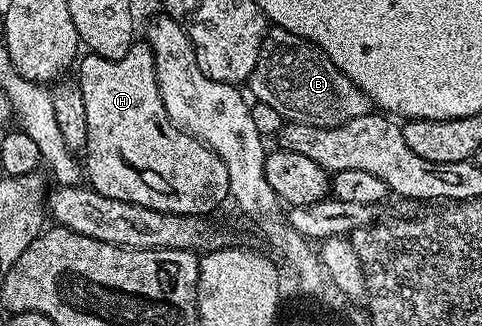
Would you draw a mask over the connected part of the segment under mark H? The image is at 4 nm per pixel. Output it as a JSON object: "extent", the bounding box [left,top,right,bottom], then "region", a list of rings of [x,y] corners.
{"extent":[78,42,229,217],"region":[[[133,42],[126,57],[121,59],[107,59],[91,53],[85,56],[78,63],[78,84],[82,105],[86,105],[87,124],[82,163],[92,190],[102,193],[102,197],[114,197],[114,201],[128,201],[134,205],[144,205],[146,209],[169,211],[175,215],[208,217],[213,214],[211,211],[223,205],[224,199],[226,203],[229,198],[226,165],[222,165],[222,157],[218,157],[218,153],[172,124],[172,118],[166,113],[166,105],[162,105],[154,57],[147,42]]]}

